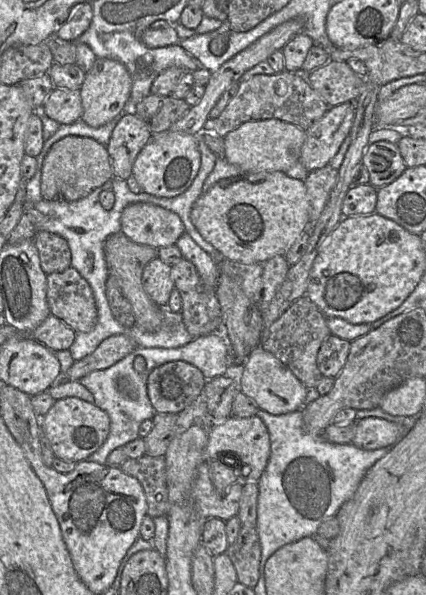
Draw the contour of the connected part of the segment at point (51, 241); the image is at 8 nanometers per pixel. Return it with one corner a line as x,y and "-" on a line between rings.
38,231
33,241
39,253
41,269
46,275
62,272
71,266
71,252
63,237

